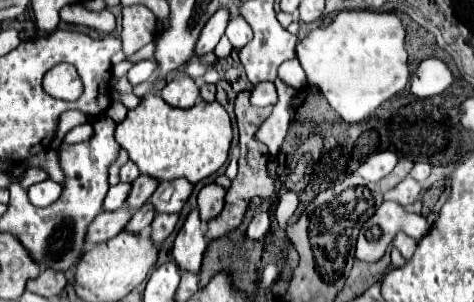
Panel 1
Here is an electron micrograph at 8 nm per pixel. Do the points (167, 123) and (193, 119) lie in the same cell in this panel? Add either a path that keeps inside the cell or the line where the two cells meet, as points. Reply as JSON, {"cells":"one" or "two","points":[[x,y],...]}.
{"cells":"one","points":[[180,122]]}

